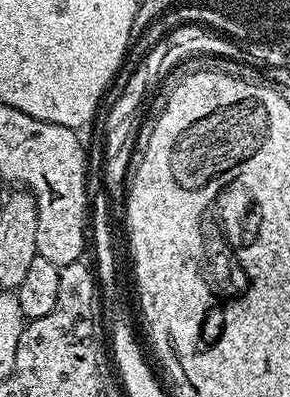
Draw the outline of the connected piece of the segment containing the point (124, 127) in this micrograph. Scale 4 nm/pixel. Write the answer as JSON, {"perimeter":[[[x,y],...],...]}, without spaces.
{"perimeter":[[[198,24],[183,25],[175,28],[147,53],[148,57],[141,62],[128,79],[125,87],[112,103],[105,119],[105,192],[106,198],[119,201],[127,191],[127,176],[134,158],[132,137],[139,109],[149,97],[149,93],[157,86],[179,63],[191,57],[222,56],[231,58],[233,47],[221,45],[219,41],[207,36],[209,29]]]}

